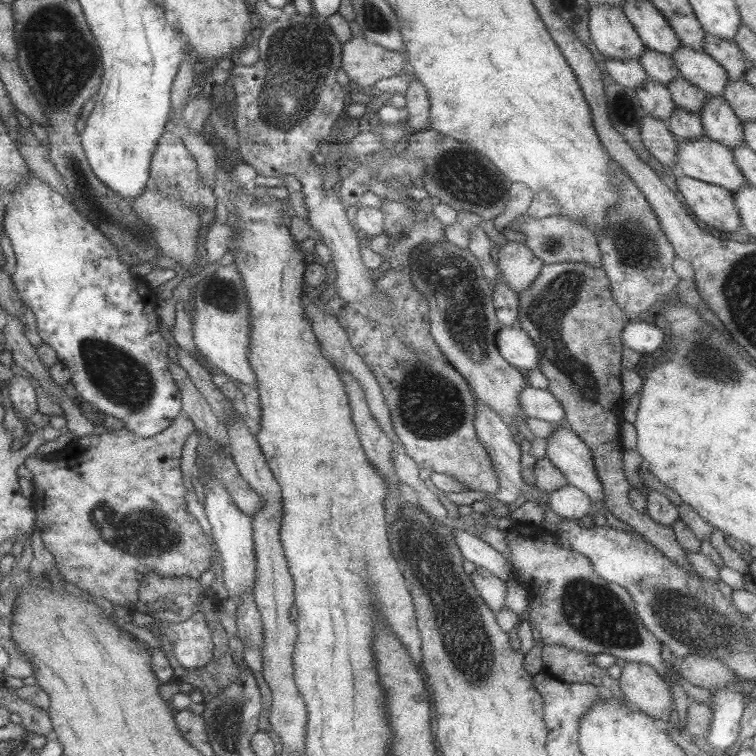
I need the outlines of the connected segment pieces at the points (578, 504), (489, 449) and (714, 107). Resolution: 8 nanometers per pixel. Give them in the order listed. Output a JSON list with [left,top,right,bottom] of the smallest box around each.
[[548,484,591,521],[473,399,543,507],[698,96,744,149]]

